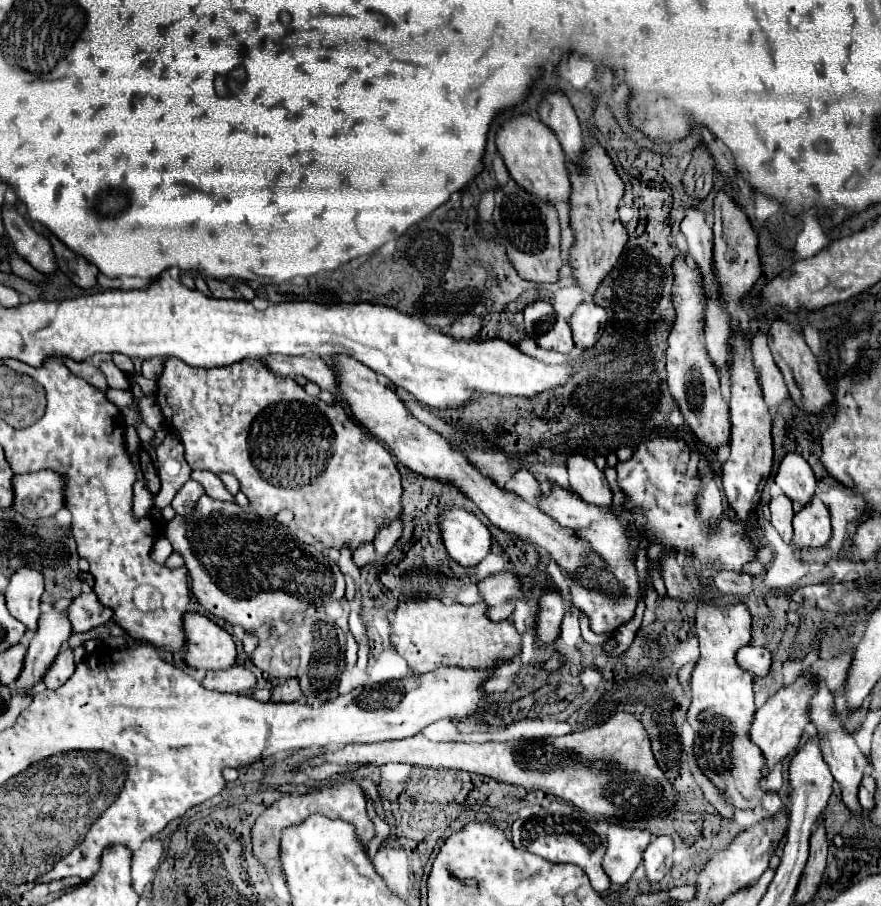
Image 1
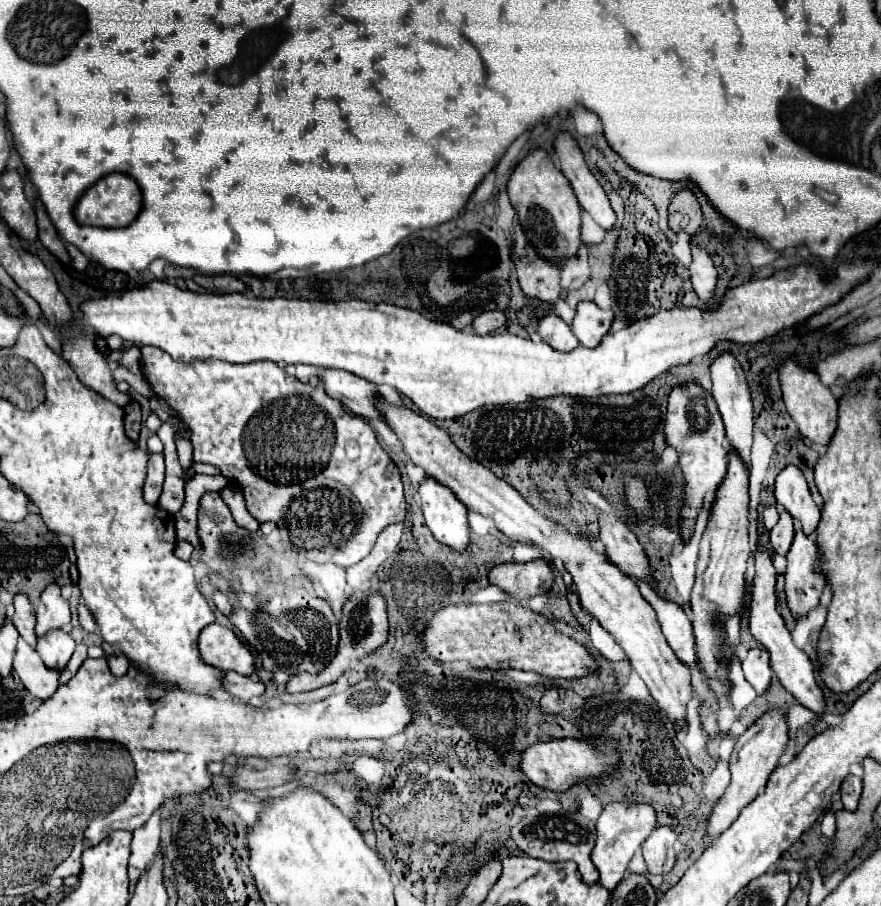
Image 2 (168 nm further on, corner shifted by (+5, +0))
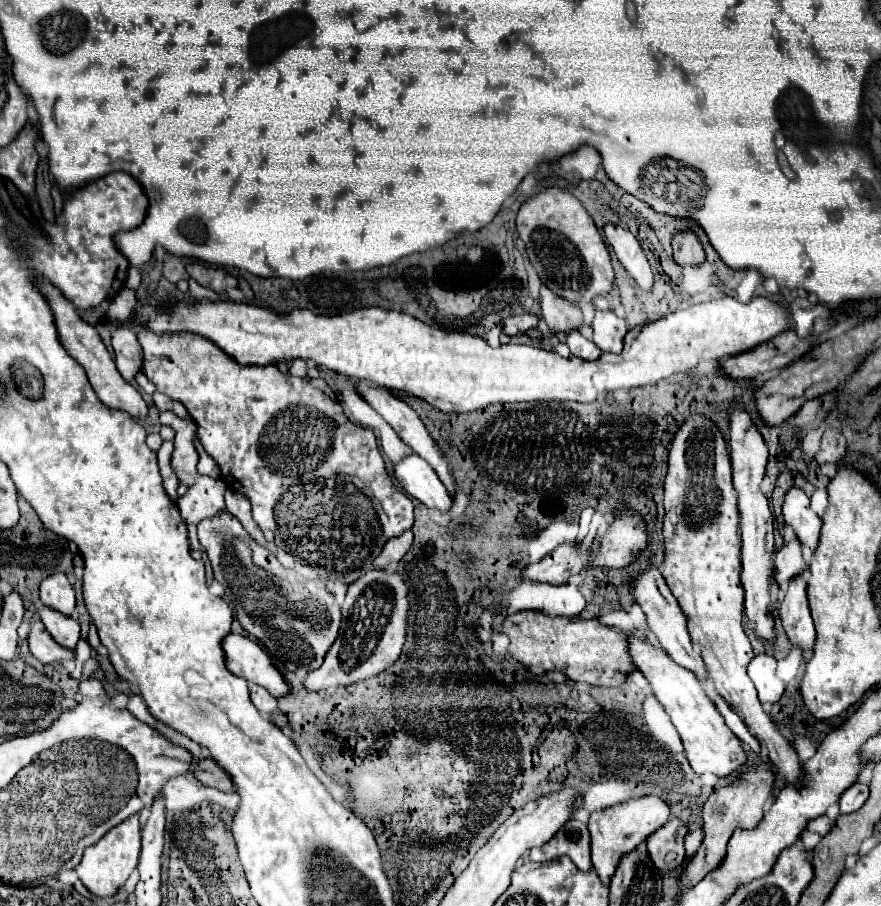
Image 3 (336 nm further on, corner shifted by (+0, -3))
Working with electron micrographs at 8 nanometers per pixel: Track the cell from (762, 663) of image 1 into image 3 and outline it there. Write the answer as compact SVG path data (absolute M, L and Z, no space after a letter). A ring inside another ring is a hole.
M759 654L749 662L749 678L757 688L761 704L777 702L785 692L785 684L777 676L777 660L769 654Z

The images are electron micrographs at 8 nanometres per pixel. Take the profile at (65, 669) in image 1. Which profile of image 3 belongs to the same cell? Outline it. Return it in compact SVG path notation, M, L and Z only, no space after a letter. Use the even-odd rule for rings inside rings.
M41 608L39 616L41 616L41 622L45 624L47 632L51 634L51 638L59 646L63 646L67 650L73 650L77 646L77 642L79 642L79 622L75 618L57 614L55 610L49 610L49 608Z

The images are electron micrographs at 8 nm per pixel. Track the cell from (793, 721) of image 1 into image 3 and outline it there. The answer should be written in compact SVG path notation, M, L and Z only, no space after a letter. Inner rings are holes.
M759 762L759 764L749 766L749 770L739 776L739 780L731 782L729 786L717 788L715 794L709 796L709 800L703 806L705 838L703 838L703 844L697 850L695 858L691 858L691 862L683 870L683 876L681 876L683 888L697 884L707 872L711 872L711 868L719 866L719 860L723 860L727 842L729 842L731 834L735 832L735 828L753 828L753 824L757 824L763 818L763 806L771 796L773 784L775 784L775 772L771 770L771 764Z

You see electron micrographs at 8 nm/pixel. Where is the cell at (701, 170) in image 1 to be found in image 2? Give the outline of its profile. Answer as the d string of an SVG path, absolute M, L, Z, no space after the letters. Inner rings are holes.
M692 191L676 193L668 207L668 225L674 233L686 231L690 237L694 237L700 231L702 213Z

